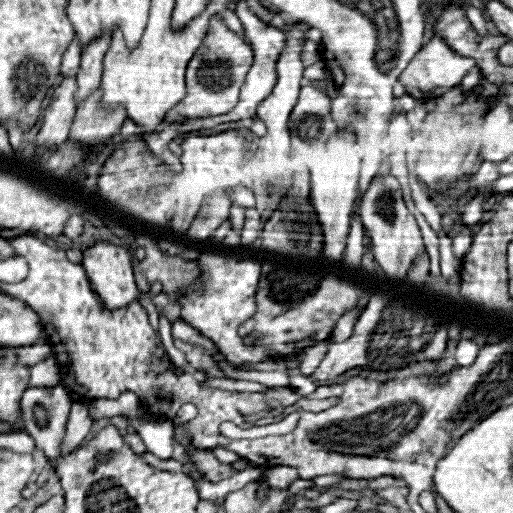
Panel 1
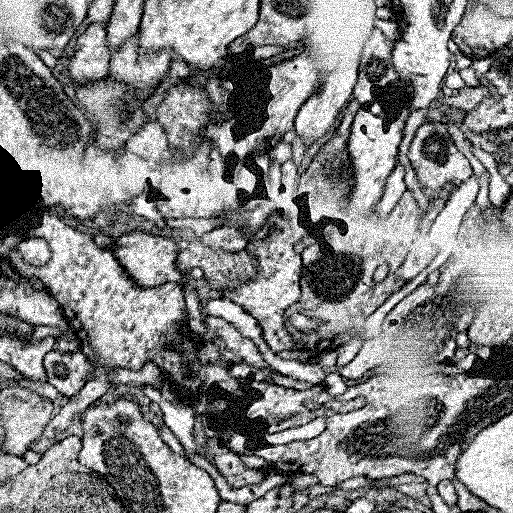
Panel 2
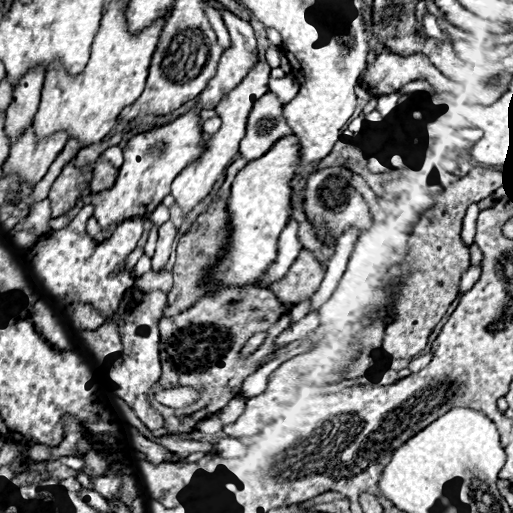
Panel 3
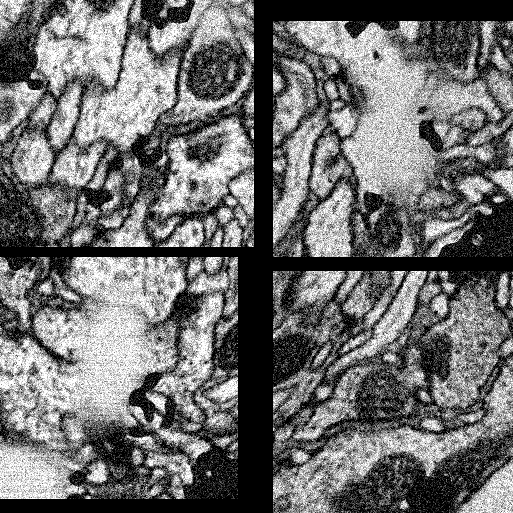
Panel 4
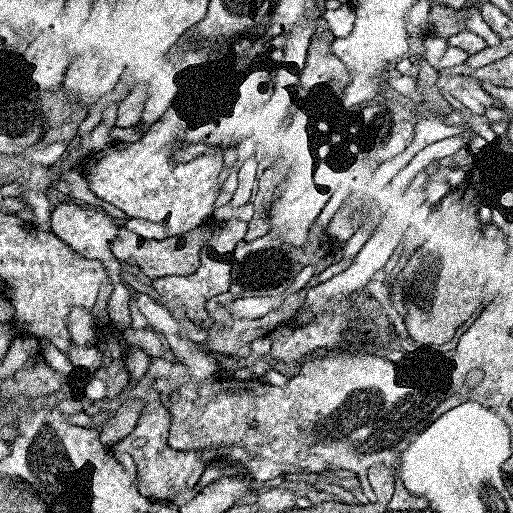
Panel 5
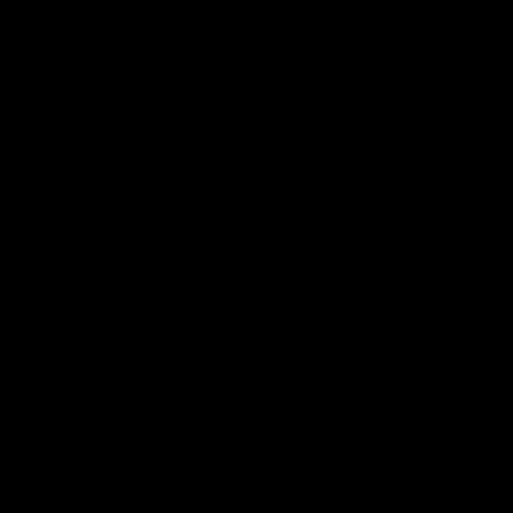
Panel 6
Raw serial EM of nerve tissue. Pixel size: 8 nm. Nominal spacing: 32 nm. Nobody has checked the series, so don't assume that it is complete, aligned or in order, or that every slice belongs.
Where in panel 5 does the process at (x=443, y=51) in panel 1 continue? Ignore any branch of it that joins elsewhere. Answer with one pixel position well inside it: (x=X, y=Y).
(x=443, y=22)

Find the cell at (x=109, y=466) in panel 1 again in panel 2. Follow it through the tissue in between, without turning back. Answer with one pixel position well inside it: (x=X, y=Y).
(x=170, y=503)

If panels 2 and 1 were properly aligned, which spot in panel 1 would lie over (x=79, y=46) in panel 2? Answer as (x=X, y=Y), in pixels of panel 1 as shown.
(x=47, y=111)

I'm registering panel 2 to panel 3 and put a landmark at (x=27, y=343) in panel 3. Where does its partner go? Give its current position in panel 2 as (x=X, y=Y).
(x=113, y=272)

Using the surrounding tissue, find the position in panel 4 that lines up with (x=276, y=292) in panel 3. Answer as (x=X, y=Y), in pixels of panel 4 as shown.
(x=344, y=305)

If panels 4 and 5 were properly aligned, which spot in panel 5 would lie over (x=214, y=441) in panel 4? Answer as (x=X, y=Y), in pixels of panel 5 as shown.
(x=221, y=360)

